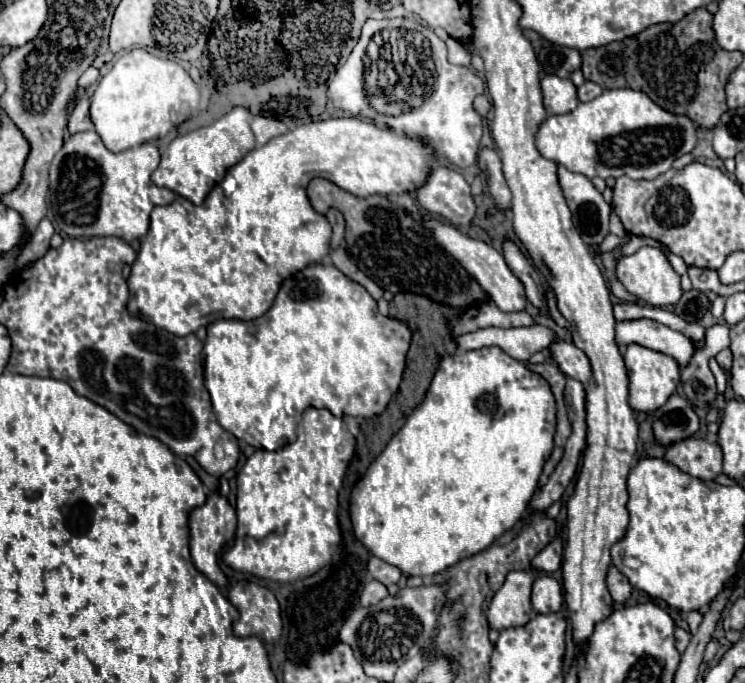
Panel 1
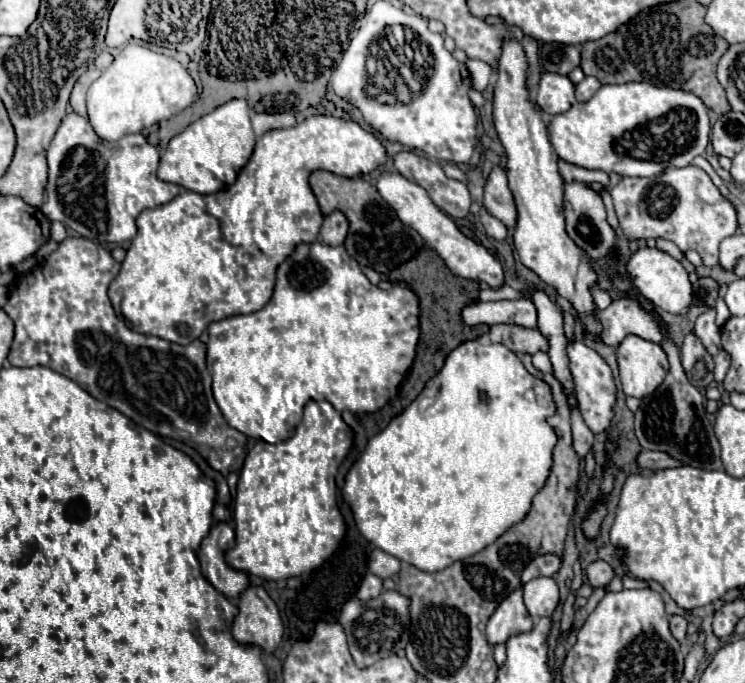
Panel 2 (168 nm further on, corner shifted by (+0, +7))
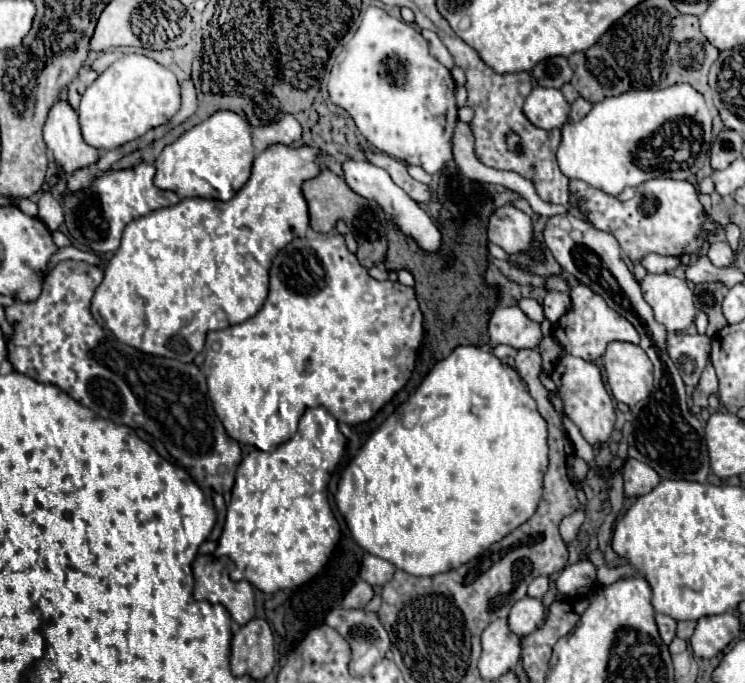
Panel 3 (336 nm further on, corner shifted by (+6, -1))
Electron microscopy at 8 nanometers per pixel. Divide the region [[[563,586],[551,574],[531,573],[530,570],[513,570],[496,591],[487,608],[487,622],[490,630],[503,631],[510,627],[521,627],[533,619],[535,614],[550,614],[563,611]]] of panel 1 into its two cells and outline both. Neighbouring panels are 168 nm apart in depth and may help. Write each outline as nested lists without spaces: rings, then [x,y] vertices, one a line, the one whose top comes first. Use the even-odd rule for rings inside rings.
[[[513,570],[496,591],[487,608],[490,630],[503,631],[510,627],[521,627],[535,616],[530,601],[535,573],[530,570]]]
[[[537,574],[532,585],[530,601],[535,614],[563,611],[563,586],[551,574]]]

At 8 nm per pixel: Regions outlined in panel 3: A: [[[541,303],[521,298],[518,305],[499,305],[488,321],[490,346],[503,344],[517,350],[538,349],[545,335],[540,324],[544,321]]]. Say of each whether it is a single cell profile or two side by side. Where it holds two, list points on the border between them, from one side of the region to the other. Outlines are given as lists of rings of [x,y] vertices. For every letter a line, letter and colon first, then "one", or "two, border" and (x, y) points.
A: two, border (516, 305), (528, 316), (539, 324)

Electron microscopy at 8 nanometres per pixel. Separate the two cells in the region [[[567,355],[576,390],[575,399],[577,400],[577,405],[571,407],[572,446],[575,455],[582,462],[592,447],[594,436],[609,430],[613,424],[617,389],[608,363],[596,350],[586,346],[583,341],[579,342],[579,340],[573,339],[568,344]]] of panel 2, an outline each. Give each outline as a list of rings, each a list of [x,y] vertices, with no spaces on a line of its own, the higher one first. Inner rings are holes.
[[[575,339],[568,344],[567,355],[576,390],[575,399],[584,421],[594,435],[609,430],[613,424],[617,389],[608,363],[596,350],[586,346],[583,341],[579,342]]]
[[[577,405],[571,407],[570,425],[573,450],[577,458],[579,458],[579,461],[582,462],[589,453],[590,447],[592,447],[595,435],[590,428],[588,428]]]

